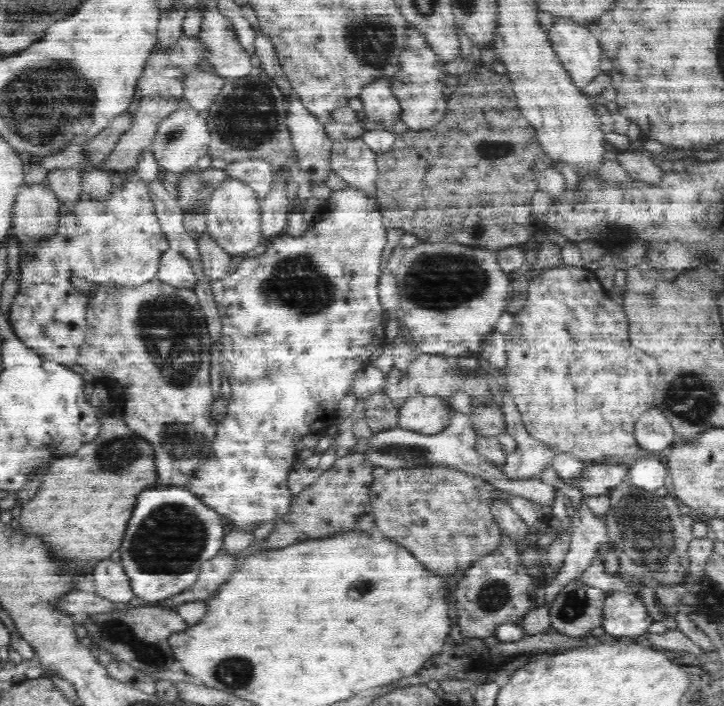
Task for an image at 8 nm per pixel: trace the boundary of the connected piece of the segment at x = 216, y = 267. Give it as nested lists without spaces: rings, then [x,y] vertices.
[[[207,231],[200,236],[200,240],[196,240],[196,243],[202,258],[204,273],[208,275],[208,278],[212,281],[224,278],[229,272],[234,256],[224,252],[220,243],[216,242]]]

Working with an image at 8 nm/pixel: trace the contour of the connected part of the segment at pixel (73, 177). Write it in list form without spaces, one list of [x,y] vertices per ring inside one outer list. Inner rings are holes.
[[[57,168],[48,172],[44,182],[57,194],[61,204],[75,203],[83,192],[82,171]]]

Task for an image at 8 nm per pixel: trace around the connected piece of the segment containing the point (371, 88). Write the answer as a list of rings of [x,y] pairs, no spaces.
[[[389,79],[369,82],[357,97],[362,100],[364,114],[370,121],[392,125],[401,119],[401,101],[394,95]]]

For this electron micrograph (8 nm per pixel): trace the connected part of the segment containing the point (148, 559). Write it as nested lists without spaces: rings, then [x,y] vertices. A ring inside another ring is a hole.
[[[156,487],[138,498],[138,510],[130,518],[120,546],[120,558],[132,585],[134,605],[156,605],[184,592],[198,580],[203,562],[222,548],[224,528],[218,513],[186,487]]]

